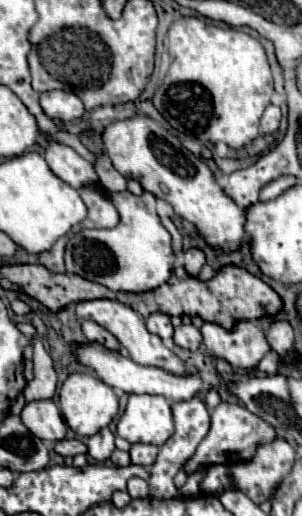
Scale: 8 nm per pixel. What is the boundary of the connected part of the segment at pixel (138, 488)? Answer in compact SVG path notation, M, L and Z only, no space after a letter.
M132 477L130 481L128 481L128 493L130 493L130 497L146 497L148 493L150 493L150 489L148 489L148 483L144 481L144 479L140 479L140 477Z

